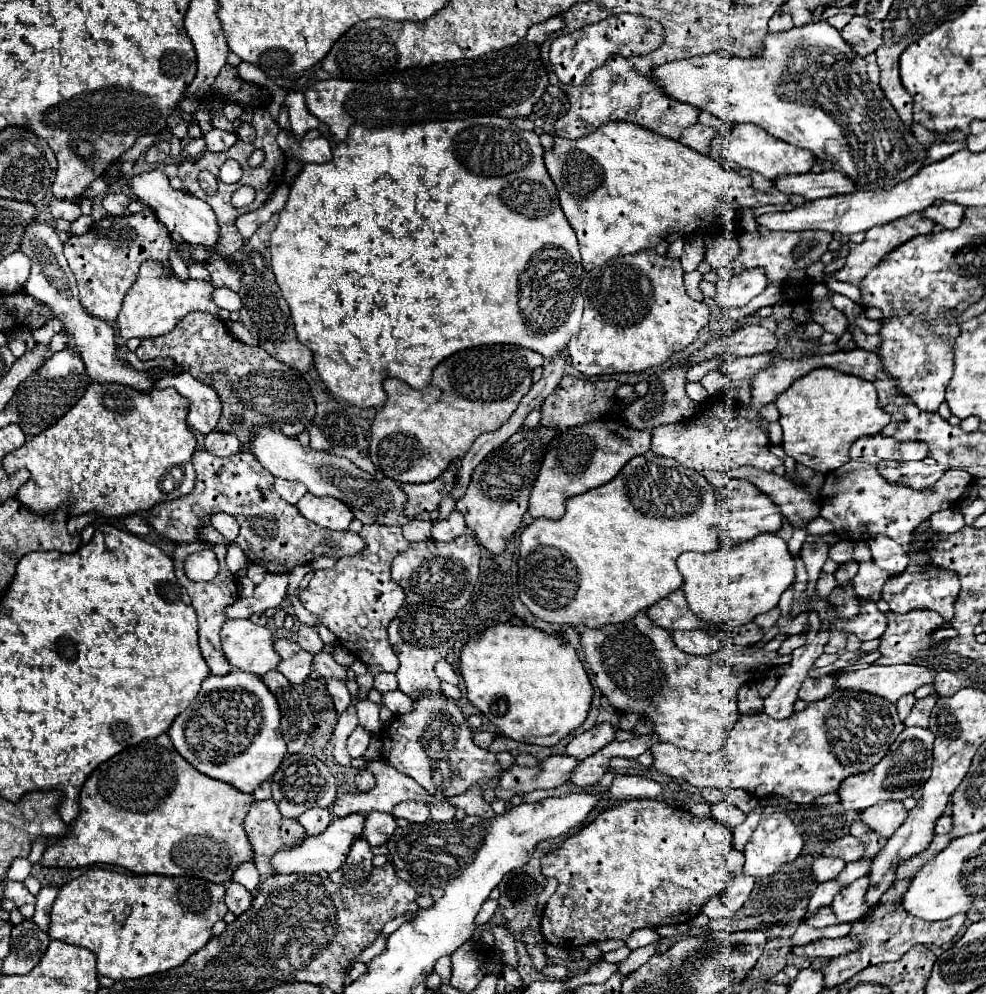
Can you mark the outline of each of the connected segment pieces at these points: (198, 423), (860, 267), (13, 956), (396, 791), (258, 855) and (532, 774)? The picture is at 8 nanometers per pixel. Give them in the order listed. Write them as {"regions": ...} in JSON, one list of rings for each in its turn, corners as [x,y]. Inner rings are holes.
{"regions":[[[[151,367],[147,373],[151,373],[151,377],[155,377],[157,389],[163,389],[169,385],[169,387],[175,387],[177,393],[187,399],[189,427],[193,427],[195,431],[199,431],[203,435],[215,429],[217,419],[221,415],[221,401],[211,387],[199,383],[189,373],[171,375],[165,367]]],[[[921,213],[909,215],[909,217],[901,217],[899,221],[887,223],[887,225],[875,225],[871,231],[865,231],[865,241],[863,243],[847,243],[849,245],[849,255],[845,265],[833,273],[833,277],[837,281],[845,281],[851,285],[859,285],[863,281],[863,277],[879,265],[879,261],[883,261],[883,257],[887,257],[887,253],[893,253],[899,245],[903,245],[905,241],[917,237],[917,235],[927,235],[933,229],[933,221],[927,221]]],[[[25,919],[11,929],[11,953],[3,961],[5,975],[25,975],[29,973],[49,945],[49,935],[37,927],[33,919]]],[[[375,759],[370,762],[368,770],[372,772],[376,779],[376,785],[367,791],[367,793],[343,793],[341,797],[337,797],[337,801],[329,807],[331,813],[335,817],[345,817],[349,813],[369,813],[369,811],[385,811],[391,813],[391,809],[407,799],[413,801],[423,801],[423,803],[431,803],[435,797],[431,797],[417,781],[411,781],[411,777],[407,777],[405,773],[399,773],[395,767],[391,767],[385,759]]],[[[255,801],[245,817],[245,831],[253,847],[253,863],[261,875],[271,875],[271,855],[283,845],[295,845],[303,839],[303,827],[297,819],[283,819],[275,801]]],[[[555,755],[555,757],[543,759],[535,767],[513,765],[509,769],[503,769],[499,775],[499,781],[495,785],[495,797],[507,801],[519,793],[559,787],[569,781],[571,773],[577,769],[579,763],[581,761],[577,757]]]]}

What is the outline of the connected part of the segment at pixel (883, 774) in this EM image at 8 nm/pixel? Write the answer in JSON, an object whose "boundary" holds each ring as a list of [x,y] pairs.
{"boundary":[[[905,727],[899,737],[891,743],[889,753],[867,773],[857,773],[847,777],[841,783],[839,797],[845,809],[863,811],[869,805],[875,805],[875,801],[901,801],[905,797],[911,797],[917,787],[921,787],[927,777],[931,775],[931,763],[933,763],[933,733],[931,729],[923,727]]]}

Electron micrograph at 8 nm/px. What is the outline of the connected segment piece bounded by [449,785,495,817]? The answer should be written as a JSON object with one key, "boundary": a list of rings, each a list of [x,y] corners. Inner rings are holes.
{"boundary":[[[475,785],[475,789],[467,789],[467,793],[449,797],[451,805],[457,805],[461,809],[465,809],[467,815],[479,815],[479,817],[493,817],[493,809],[491,803],[483,797],[483,791]]]}

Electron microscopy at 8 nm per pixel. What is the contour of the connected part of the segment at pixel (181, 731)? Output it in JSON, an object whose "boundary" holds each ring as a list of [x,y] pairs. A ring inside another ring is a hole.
{"boundary":[[[245,671],[209,675],[195,701],[173,721],[167,735],[179,755],[207,777],[253,793],[267,781],[285,757],[285,741],[279,731],[279,705],[265,683]]]}

